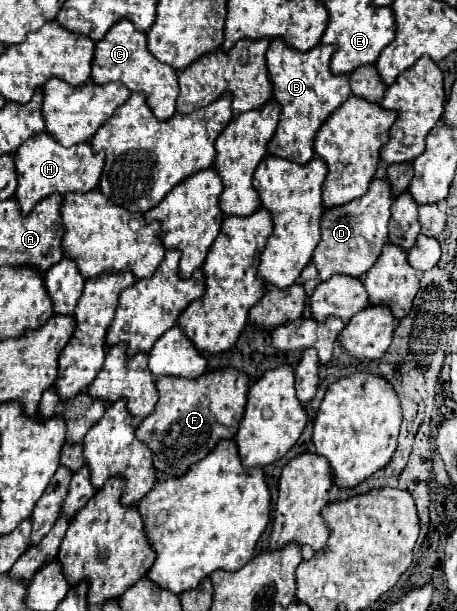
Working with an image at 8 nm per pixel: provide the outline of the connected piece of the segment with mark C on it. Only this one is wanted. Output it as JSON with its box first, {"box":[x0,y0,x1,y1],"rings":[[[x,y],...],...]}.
{"box":[91,21,177,121],"rings":[[[119,21],[117,25],[113,25],[109,29],[107,37],[95,45],[95,57],[93,57],[93,65],[91,65],[91,81],[95,85],[119,81],[119,83],[125,83],[125,87],[129,91],[143,93],[159,121],[167,121],[169,117],[175,115],[177,71],[171,69],[169,65],[163,65],[149,53],[145,33],[135,31],[133,23],[129,23],[129,21]]]}

